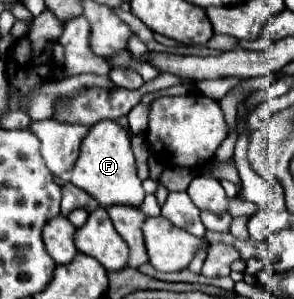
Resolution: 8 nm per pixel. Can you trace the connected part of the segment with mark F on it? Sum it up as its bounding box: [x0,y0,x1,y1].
[71,121,145,207]

